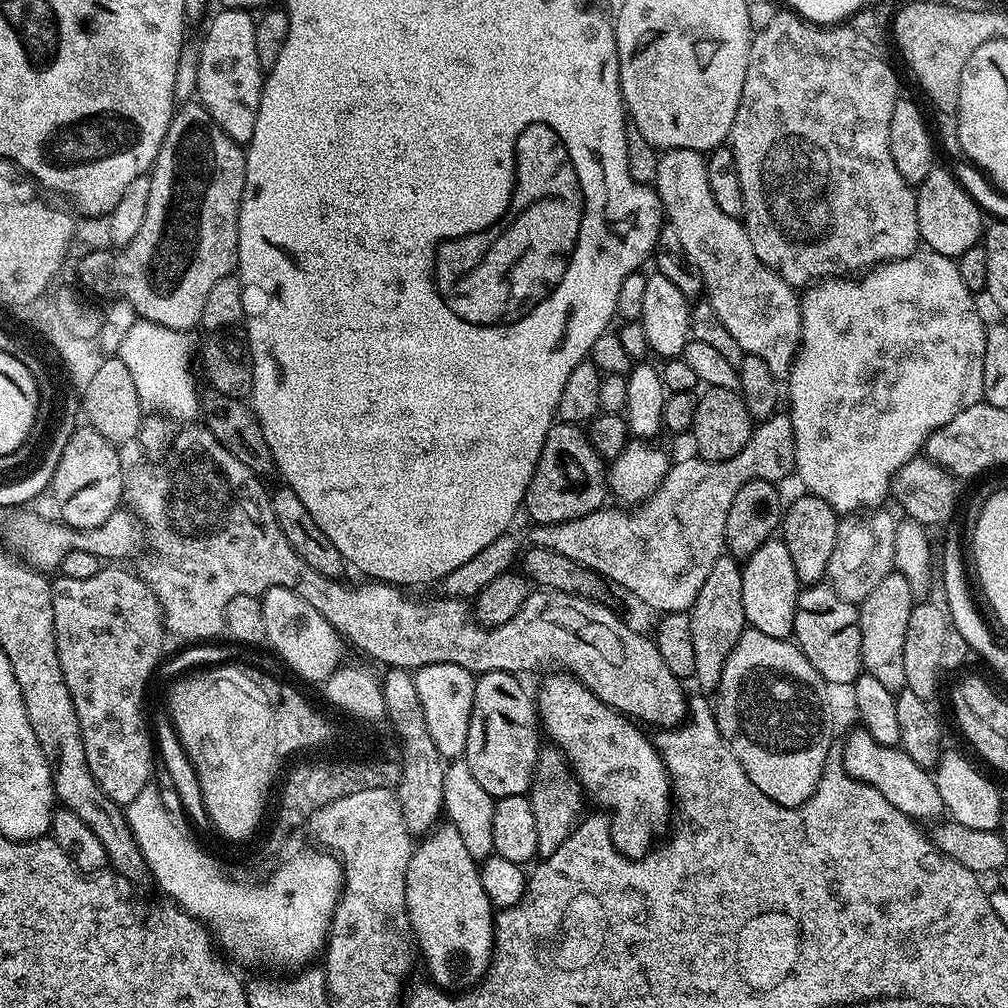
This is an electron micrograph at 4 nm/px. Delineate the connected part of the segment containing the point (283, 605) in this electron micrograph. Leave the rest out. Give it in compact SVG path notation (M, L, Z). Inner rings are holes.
M271 587L264 592L260 599L267 645L270 644L273 650L286 662L287 666L302 679L317 682L317 684L327 680L333 670L338 668L342 662L340 658L344 640L337 629L332 627L330 622L318 610L315 610L314 606L310 605L310 602L306 602L304 598L298 597L298 594L286 590L285 587Z

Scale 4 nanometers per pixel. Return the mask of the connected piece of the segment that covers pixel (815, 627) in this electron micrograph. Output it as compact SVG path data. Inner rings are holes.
M821 582L805 587L796 603L796 617L792 627L795 643L799 644L802 654L822 674L829 685L845 684L851 686L862 675L862 634L860 633L860 614L855 603L844 601L827 583Z

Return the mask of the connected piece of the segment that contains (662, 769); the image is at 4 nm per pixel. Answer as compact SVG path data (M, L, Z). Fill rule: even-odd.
M563 670L553 671L552 676L544 680L540 693L535 693L534 703L538 713L539 723L545 737L552 739L551 743L564 753L580 787L587 799L596 804L601 804L611 813L612 841L614 846L623 856L639 858L653 851L652 839L670 824L670 817L674 812L674 801L670 795L672 781L668 774L668 767L656 749L655 743L623 712L606 706L582 681L575 676L569 676Z

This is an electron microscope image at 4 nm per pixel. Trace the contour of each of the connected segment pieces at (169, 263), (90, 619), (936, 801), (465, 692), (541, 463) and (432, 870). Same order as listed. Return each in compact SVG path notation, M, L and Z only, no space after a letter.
M199 102L181 103L172 114L158 158L150 169L149 201L141 229L129 244L119 249L120 256L113 260L108 252L86 253L78 263L78 280L83 287L93 285L94 290L120 288L125 302L137 312L135 315L139 319L170 326L170 330L179 332L195 329L202 318L210 289L238 268L238 218L246 182L245 155L245 149L219 128Z
M102 566L91 578L57 575L51 585L58 662L78 714L90 774L94 774L98 786L115 804L126 806L134 802L138 793L153 779L154 740L140 711L144 708L144 687L162 660L160 655L164 652L166 629L160 604L148 583L135 571L127 572L120 567L124 566Z
M856 726L849 734L848 741L842 745L842 751L844 768L849 774L855 780L862 780L874 786L878 794L882 794L882 798L886 798L890 806L902 810L902 814L917 822L923 820L936 822L945 815L946 809L942 802L942 794L938 794L935 775L929 769L918 766L918 762L914 762L914 758L906 755L903 748L882 746L874 742L874 738L870 738L864 727Z
M427 664L424 668L415 669L418 699L422 702L422 714L426 714L426 730L438 746L438 754L445 761L451 762L463 757L466 750L466 730L470 730L470 710L474 706L474 686L476 676L457 664Z
M553 423L546 434L534 478L524 495L523 511L528 511L533 525L561 524L596 512L605 507L610 496L609 473L606 460L596 452L587 431L574 424Z
M441 823L415 845L406 870L406 906L410 932L419 955L424 955L431 983L445 990L467 990L479 984L488 973L496 946L494 907L483 889L478 862L467 852L452 824Z

